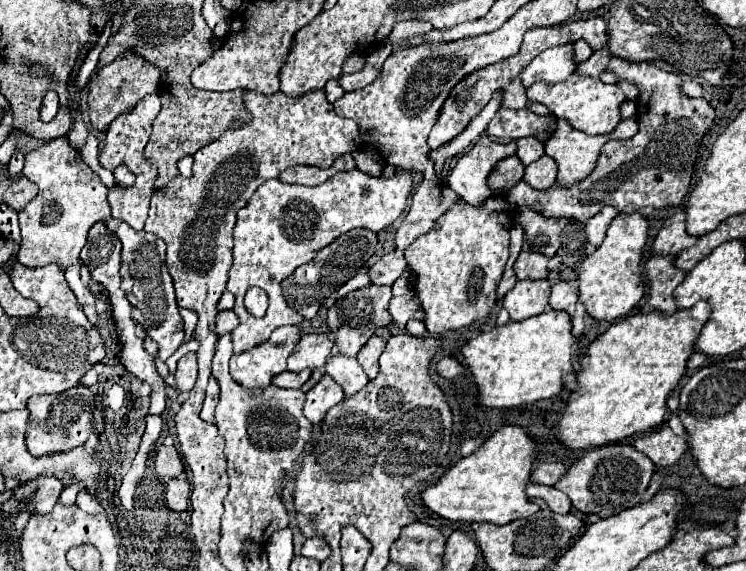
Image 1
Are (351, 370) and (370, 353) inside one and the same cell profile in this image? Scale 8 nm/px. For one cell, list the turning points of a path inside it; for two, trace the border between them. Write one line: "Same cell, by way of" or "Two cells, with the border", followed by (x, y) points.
Two cells, with the border (356, 357), (356, 360), (358, 360), (358, 362), (362, 365), (362, 368), (364, 368), (370, 380)

